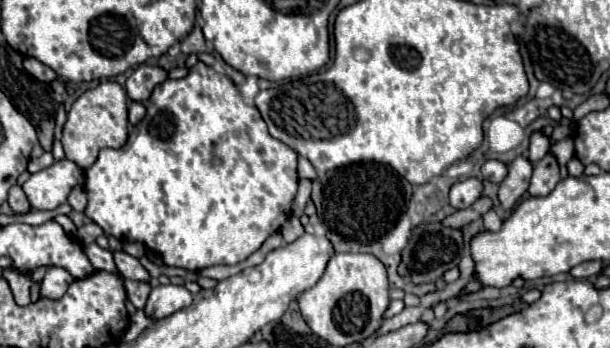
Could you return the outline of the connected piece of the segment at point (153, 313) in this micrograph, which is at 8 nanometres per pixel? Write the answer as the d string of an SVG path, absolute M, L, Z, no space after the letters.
M157 285L151 289L143 311L149 319L159 321L183 307L189 307L191 301L193 295L183 285Z

